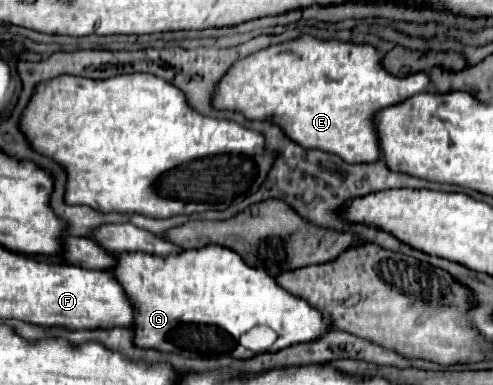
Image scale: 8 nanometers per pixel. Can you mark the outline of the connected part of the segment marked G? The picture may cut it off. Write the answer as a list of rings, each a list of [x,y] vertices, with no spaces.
[[[205,246],[197,250],[185,250],[181,256],[149,256],[143,252],[123,252],[115,254],[117,264],[113,266],[113,274],[117,282],[125,288],[133,310],[137,312],[133,320],[133,344],[137,348],[153,348],[159,352],[171,352],[185,358],[205,358],[205,356],[221,356],[221,332],[227,332],[235,344],[241,334],[251,330],[257,324],[265,324],[275,330],[277,340],[271,346],[271,352],[283,350],[287,346],[309,342],[325,334],[329,322],[311,308],[305,300],[285,292],[277,282],[263,270],[247,266],[241,256],[223,246]]]

